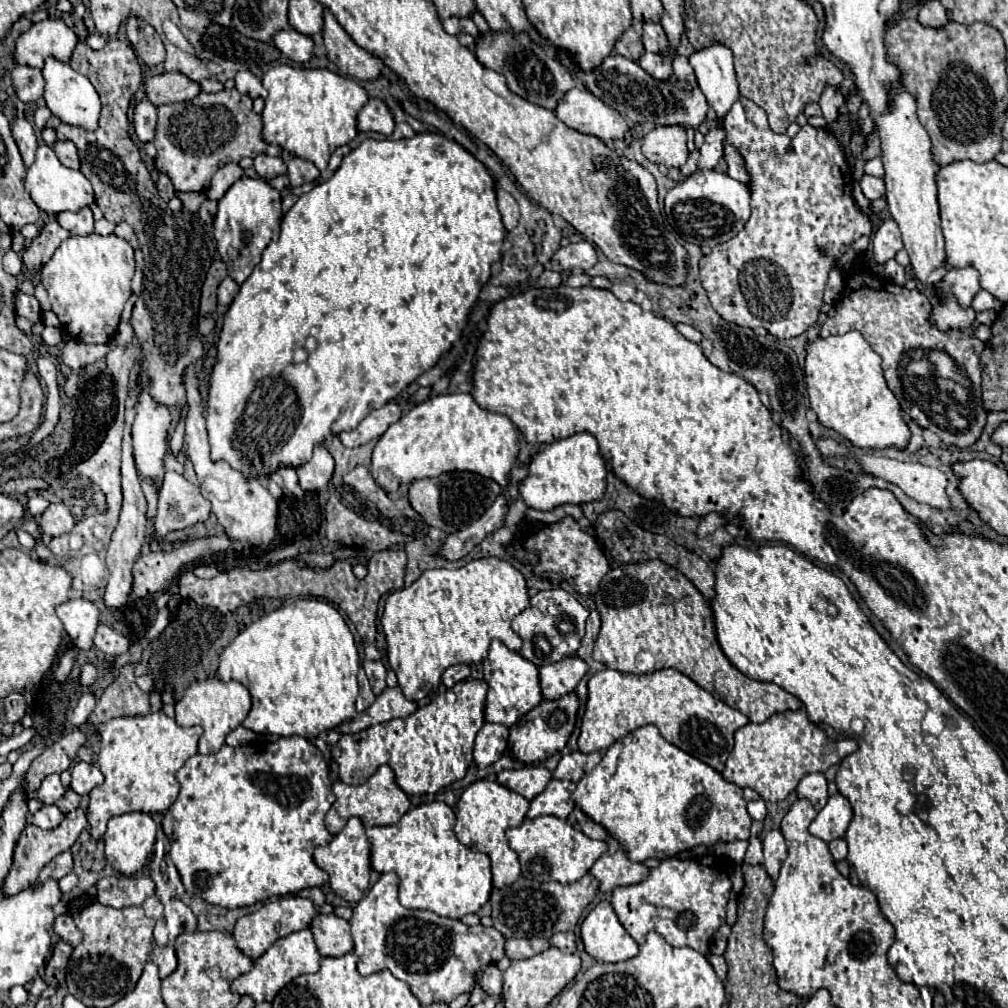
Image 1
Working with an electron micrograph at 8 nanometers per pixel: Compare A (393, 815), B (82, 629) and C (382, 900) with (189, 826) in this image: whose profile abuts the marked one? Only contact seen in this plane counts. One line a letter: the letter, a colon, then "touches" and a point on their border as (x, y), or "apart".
A: touches (329, 808)
B: apart
C: apart

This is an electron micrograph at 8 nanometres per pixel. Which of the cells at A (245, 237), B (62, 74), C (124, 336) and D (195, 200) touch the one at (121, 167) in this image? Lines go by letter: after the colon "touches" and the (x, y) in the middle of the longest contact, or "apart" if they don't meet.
A: touches (215, 243)
B: touches (99, 99)
C: touches (133, 331)
D: touches (189, 211)

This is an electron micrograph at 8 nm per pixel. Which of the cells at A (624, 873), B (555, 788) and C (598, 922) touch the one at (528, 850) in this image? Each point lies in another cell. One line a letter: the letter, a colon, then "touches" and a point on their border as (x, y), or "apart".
A: touches (599, 856)
B: touches (546, 814)
C: apart

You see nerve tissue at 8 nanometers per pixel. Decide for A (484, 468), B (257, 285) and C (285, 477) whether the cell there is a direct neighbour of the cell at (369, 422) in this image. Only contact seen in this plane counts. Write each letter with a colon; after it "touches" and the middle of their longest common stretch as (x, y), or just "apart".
A: touches (389, 426)
B: touches (366, 416)
C: apart

